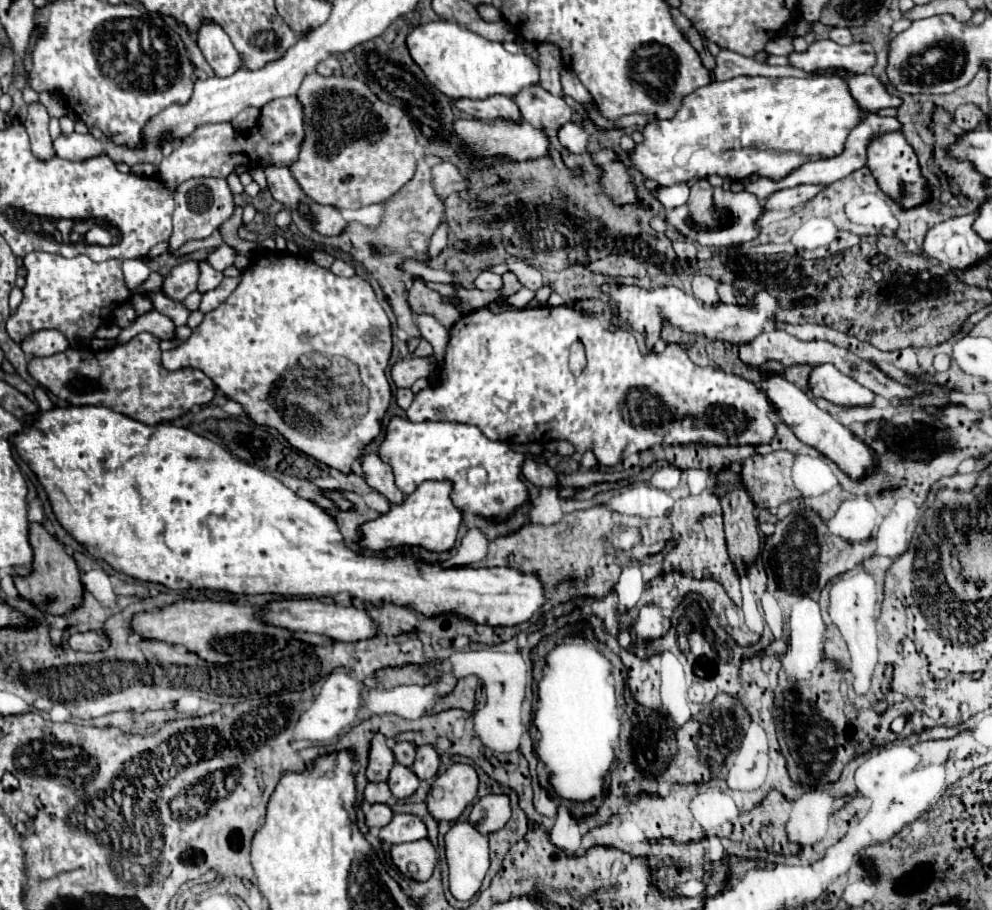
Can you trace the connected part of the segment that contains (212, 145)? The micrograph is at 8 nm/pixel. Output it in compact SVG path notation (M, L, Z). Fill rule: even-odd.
M296 97L286 99L274 99L274 117L270 115L270 109L266 107L256 125L246 131L234 129L230 123L214 123L198 127L190 137L182 141L180 147L176 147L168 157L162 159L158 165L158 171L162 175L162 181L168 189L176 189L180 183L192 179L192 177L228 177L234 173L238 165L252 169L252 167L290 167L300 153L300 143L304 139L304 111Z

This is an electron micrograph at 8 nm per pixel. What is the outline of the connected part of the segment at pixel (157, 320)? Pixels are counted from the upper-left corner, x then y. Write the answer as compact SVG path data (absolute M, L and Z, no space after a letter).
M152 309L144 315L136 317L136 321L116 337L116 345L122 345L124 339L132 339L134 335L144 333L144 331L148 331L160 339L172 339L174 337L174 323L166 315Z

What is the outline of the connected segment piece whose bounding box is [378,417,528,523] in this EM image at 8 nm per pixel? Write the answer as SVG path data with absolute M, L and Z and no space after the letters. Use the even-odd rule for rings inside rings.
M394 417L386 429L386 439L382 441L378 455L384 463L388 463L394 471L396 477L396 487L404 493L410 495L418 489L420 483L424 481L452 481L454 483L454 491L452 491L452 499L456 503L458 509L462 509L464 513L474 513L480 515L484 519L492 519L496 523L508 521L508 517L520 509L522 505L528 503L528 487L524 485L524 481L520 479L522 475L522 465L524 465L524 455L512 451L506 443L502 441L490 441L486 439L478 427L474 425L462 425L462 423L412 423L408 419L402 417ZM472 467L482 467L488 473L488 481L482 487L474 487L468 483L468 471Z

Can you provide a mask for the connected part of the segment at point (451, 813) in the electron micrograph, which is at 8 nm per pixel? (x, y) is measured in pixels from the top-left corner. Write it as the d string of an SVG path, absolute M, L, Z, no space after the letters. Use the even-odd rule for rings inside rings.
M454 763L446 773L438 775L436 781L432 783L432 789L426 797L428 813L436 821L456 821L460 817L460 813L476 799L476 789L478 789L478 775L476 775L474 767L470 767L466 763Z

